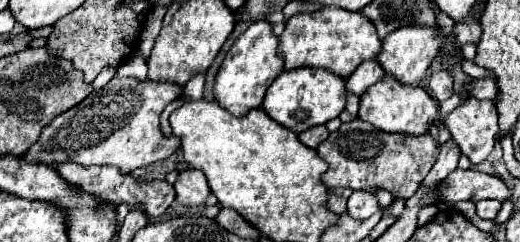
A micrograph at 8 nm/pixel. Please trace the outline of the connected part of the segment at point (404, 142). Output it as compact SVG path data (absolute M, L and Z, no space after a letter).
M362 119L342 123L342 127L316 149L320 157L330 165L322 175L326 187L350 187L354 191L376 191L386 189L396 199L410 199L432 165L438 159L440 145L430 133L408 135L408 133L384 133Z

